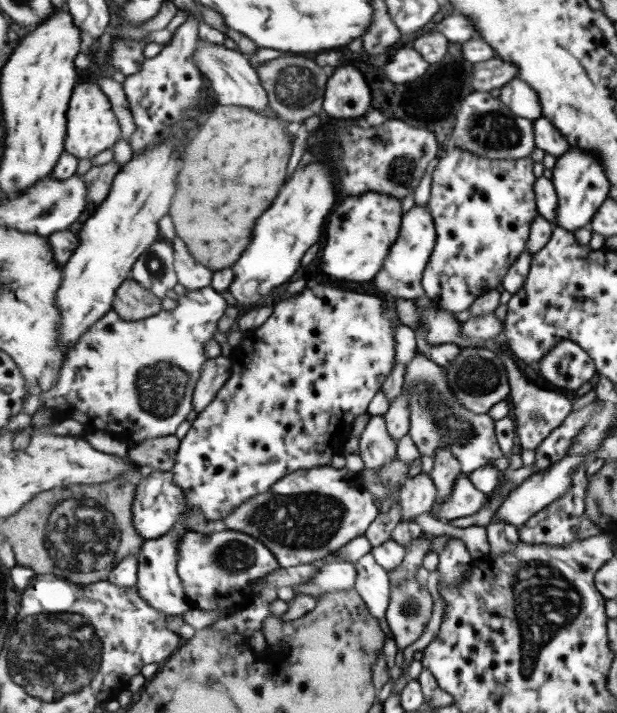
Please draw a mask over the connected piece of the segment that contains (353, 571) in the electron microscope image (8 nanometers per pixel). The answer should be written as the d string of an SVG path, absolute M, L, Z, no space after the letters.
M339 551L333 553L325 560L327 560L327 564L312 579L306 580L297 588L279 588L279 599L291 602L301 594L310 594L320 599L329 592L354 588L358 577L356 564L341 560Z

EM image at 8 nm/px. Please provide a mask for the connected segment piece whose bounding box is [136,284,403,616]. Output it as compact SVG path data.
M319 284L315 288L304 289L296 296L284 299L273 307L274 313L269 317L269 320L258 329L252 330L240 344L240 346L249 350L249 354L243 356L243 364L249 364L253 360L254 367L259 372L263 372L263 374L237 374L234 372L232 378L228 380L228 383L225 384L223 390L216 396L216 399L203 412L197 414L187 434L181 439L180 449L177 453L177 462L172 470L174 472L175 484L185 492L187 509L185 509L185 513L181 515L180 520L177 521L177 524L173 526L169 533L156 539L146 540L141 548L140 555L137 556L139 570L136 586L140 589L140 595L153 608L168 614L168 616L185 614L193 606L185 594L183 581L181 580L180 573L177 571L177 564L181 562L180 540L184 539L184 536L187 536L189 532L193 532L187 526L187 513L191 510L197 510L209 521L224 521L229 514L233 514L235 508L241 508L245 502L256 499L257 496L265 494L265 492L270 492L284 476L301 469L327 466L331 464L333 456L343 456L345 454L345 444L347 444L345 440L349 440L349 436L353 432L353 422L356 422L359 416L369 412L372 400L379 394L384 386L384 382L392 374L392 370L396 366L395 329L403 325L403 320L401 319L399 308L396 308L396 301L394 299L385 298L384 296L379 297L374 291L366 293L357 288L347 292L347 290L339 290L339 288Z

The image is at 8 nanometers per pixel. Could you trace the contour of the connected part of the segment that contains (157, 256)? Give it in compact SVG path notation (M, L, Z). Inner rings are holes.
M163 240L157 241L136 262L131 278L161 299L174 296L173 288L179 284L179 279L173 266L175 264L173 254L175 250L171 244Z

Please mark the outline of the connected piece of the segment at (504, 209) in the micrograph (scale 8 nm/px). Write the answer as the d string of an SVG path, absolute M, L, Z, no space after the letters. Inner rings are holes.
M452 146L434 172L432 195L428 202L436 221L436 248L424 270L426 296L432 297L441 308L451 312L465 312L481 295L504 283L512 264L527 249L532 222L540 212L536 197L536 163L532 156L520 159L492 159L477 156L469 150Z

